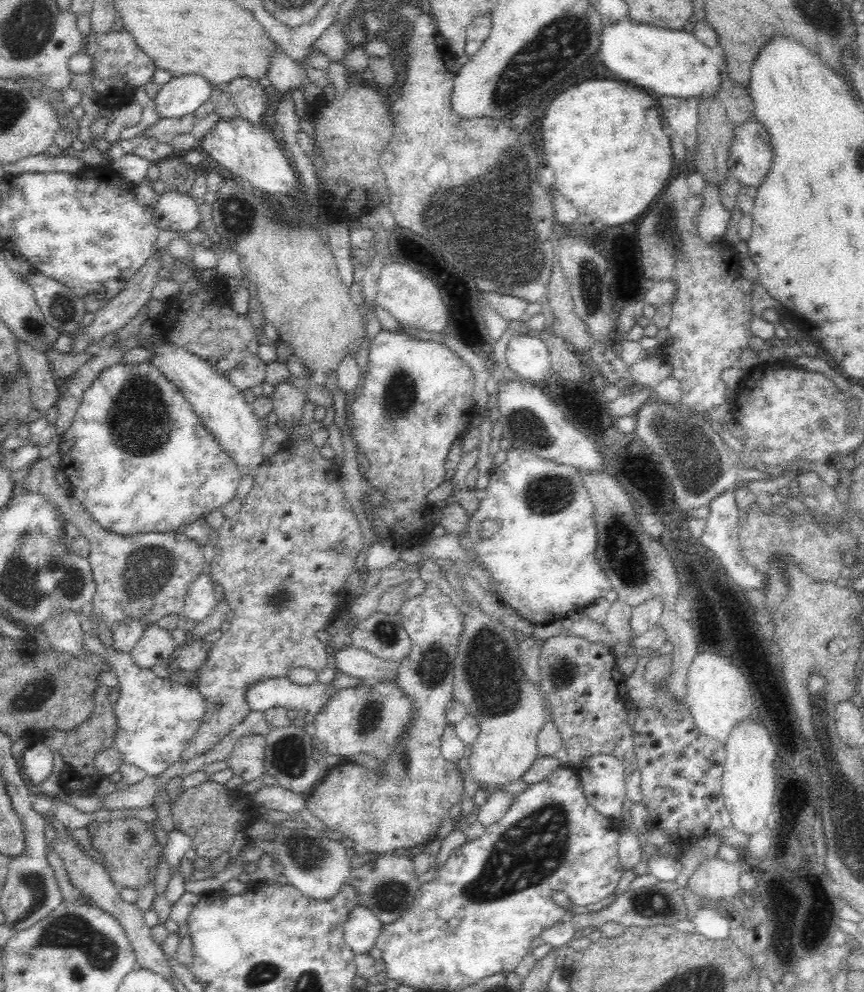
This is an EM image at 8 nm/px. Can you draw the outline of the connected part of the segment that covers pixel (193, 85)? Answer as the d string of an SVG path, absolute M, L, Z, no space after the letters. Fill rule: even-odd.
M199 74L173 76L168 83L162 85L152 102L155 104L159 118L178 118L188 113L194 113L204 101L208 101L214 85Z

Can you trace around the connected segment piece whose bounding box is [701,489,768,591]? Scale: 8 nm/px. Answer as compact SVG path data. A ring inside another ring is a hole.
M728 489L724 494L720 494L720 496L716 496L714 500L708 502L710 512L706 517L706 528L701 538L702 545L717 556L718 560L722 562L722 566L726 568L728 576L730 576L738 586L741 586L745 591L753 588L763 590L764 586L768 584L768 581L766 581L766 573L754 568L754 565L748 564L748 561L746 561L744 555L742 555L738 532L740 511L738 510L734 494L734 489Z

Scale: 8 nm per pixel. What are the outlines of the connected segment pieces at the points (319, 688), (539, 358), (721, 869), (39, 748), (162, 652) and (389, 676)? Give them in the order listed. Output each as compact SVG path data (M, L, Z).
M287 676L262 678L248 688L246 701L250 705L250 711L265 711L281 706L287 710L301 710L304 714L313 714L315 717L336 692L332 681L314 681L312 684L300 685L292 683Z
M515 333L505 350L508 367L528 382L544 380L551 370L550 351L536 333Z
M717 856L704 859L689 879L688 892L711 899L743 896L739 881L740 874L746 869L746 865L728 862Z
M41 740L31 742L30 746L22 753L22 766L26 777L34 785L40 785L44 780L52 776L53 752L50 751Z
M154 623L145 628L144 634L130 653L136 665L150 669L156 664L166 665L168 658L177 648L170 631Z
M352 645L340 648L335 656L336 671L366 682L388 682L396 680L399 668L391 666L387 660L374 656Z

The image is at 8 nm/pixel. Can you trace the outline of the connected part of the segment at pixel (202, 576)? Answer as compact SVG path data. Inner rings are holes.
M207 570L203 571L188 586L182 615L199 623L212 612L217 603L214 592L216 590L210 573Z

